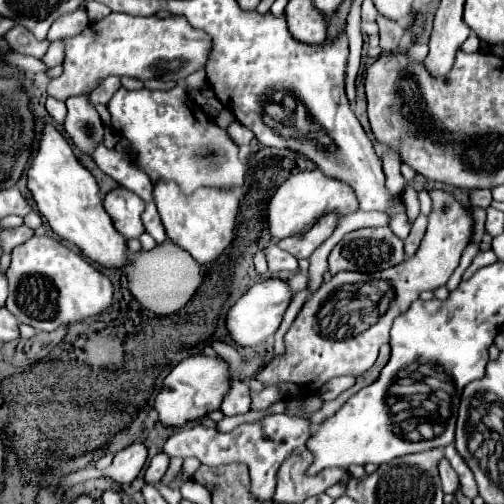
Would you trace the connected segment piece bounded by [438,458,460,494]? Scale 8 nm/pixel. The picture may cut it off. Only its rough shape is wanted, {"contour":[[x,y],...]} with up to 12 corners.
{"contour":[[440,462],[440,478],[444,494],[456,494],[460,488],[458,474],[452,466]]}

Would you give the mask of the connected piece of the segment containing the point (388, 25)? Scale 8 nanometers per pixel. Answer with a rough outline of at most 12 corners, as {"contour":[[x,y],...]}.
{"contour":[[376,16],[380,48],[392,52],[404,36],[404,22]]}

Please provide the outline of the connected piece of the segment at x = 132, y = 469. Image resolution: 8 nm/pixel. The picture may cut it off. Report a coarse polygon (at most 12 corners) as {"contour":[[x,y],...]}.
{"contour":[[134,442],[114,456],[104,476],[130,484],[144,468],[146,446]]}

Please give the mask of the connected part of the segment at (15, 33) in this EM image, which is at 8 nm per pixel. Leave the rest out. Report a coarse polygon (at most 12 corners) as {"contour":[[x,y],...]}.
{"contour":[[24,26],[6,32],[14,52],[42,58],[50,46]]}

